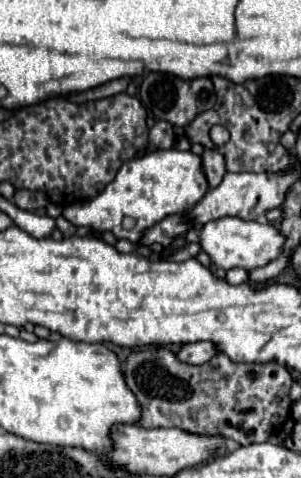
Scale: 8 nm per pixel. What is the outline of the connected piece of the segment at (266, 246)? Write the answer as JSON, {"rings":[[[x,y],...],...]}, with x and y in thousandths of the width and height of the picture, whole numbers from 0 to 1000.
{"rings":[[[748,452],[728,460],[688,464],[688,469],[674,469],[674,477],[661,485],[668,523],[681,523],[701,540],[701,548],[741,565],[767,565],[787,556],[814,561],[814,565],[841,565],[841,561],[880,556],[887,548],[900,548],[927,536],[940,506],[947,506],[947,498],[907,469],[854,464],[854,460],[801,460],[787,452]]]}

